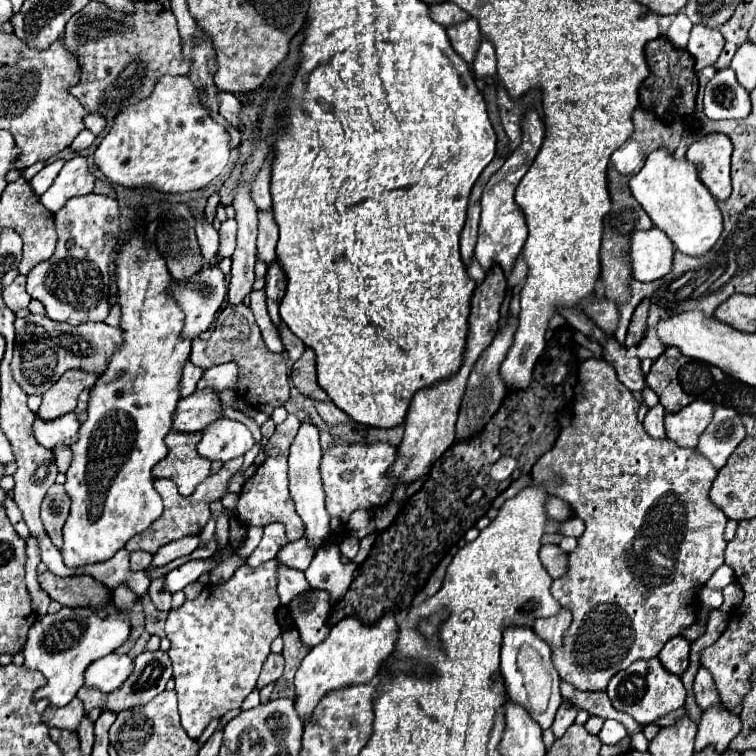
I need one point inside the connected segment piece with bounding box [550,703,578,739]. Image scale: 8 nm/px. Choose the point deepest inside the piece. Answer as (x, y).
(565, 717)

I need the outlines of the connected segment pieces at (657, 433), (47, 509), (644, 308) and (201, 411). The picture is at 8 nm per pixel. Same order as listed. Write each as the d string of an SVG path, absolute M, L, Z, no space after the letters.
M656 405L656 407L652 407L652 409L648 411L648 415L646 415L646 419L644 419L644 429L646 429L646 433L648 433L650 437L654 437L654 439L664 439L664 437L666 437L664 415L666 415L666 411L664 411L662 405Z
M54 483L42 501L42 523L48 537L58 549L62 547L62 527L66 523L68 511L70 511L70 497L64 491L64 485Z
M644 299L644 301L636 307L634 317L632 317L632 321L630 321L630 327L628 327L626 341L624 341L624 345L626 345L626 347L636 347L636 345L642 341L642 337L644 337L644 333L646 333L648 305L650 305L650 301L648 301L648 299Z
M198 389L178 401L178 409L172 417L172 431L176 433L202 431L220 417L220 397L216 397L212 389Z

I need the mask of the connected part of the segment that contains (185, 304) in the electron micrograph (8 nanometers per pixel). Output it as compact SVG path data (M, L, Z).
M218 267L200 269L188 281L172 281L170 295L184 313L184 339L196 339L210 327L226 301L226 279Z

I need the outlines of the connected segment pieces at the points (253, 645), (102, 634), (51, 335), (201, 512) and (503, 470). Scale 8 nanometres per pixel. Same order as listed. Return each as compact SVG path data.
M276 559L266 561L256 569L242 565L224 585L206 585L196 599L184 601L182 607L170 609L168 613L166 637L172 643L168 655L174 665L178 711L182 727L192 739L198 739L214 717L222 717L226 711L240 709L244 697L256 687L262 663L270 655L270 643L282 631L276 621L276 607L280 605L276 593L276 565Z
M110 605L108 607L108 617L106 619L100 619L92 609L82 609L82 607L76 607L76 609L70 609L70 607L62 607L56 615L42 615L42 617L38 617L36 619L36 623L30 627L30 633L28 633L28 641L26 641L26 645L24 645L24 667L26 669L32 669L32 671L40 671L44 677L46 677L46 685L42 685L40 689L36 689L36 693L34 693L34 699L38 701L38 699L48 699L48 703L52 705L52 707L64 707L66 703L70 703L74 697L76 697L76 693L78 693L78 689L82 687L82 683L84 683L84 669L92 663L92 661L96 661L96 659L100 659L100 657L104 657L104 655L108 655L108 653L112 653L116 647L120 647L126 639L128 639L128 633L130 633L130 621L128 621L128 617L124 615L124 613L120 613L114 605Z
M28 315L24 319L18 317L14 327L16 345L10 365L14 381L26 395L46 393L68 369L84 369L86 373L96 373L102 377L114 355L114 347L120 347L124 339L124 331L120 327L110 327L106 323L82 323L74 327L52 321L46 315Z
M236 457L228 463L222 465L222 469L218 473L212 473L208 475L192 495L188 497L182 497L176 489L176 485L170 481L170 479L154 479L154 489L158 491L158 495L164 499L164 513L140 535L132 537L128 543L126 543L126 549L128 551L148 551L148 553L156 553L162 545L170 543L170 541L176 541L176 539L182 539L182 537L188 537L188 535L200 535L202 527L208 523L210 519L210 503L212 501L220 501L224 493L228 493L228 481L232 479L234 473L238 473L242 469L242 457Z
M501 457L497 463L491 467L490 476L495 480L507 479L511 476L511 471L514 471L517 466L517 460L510 457Z

